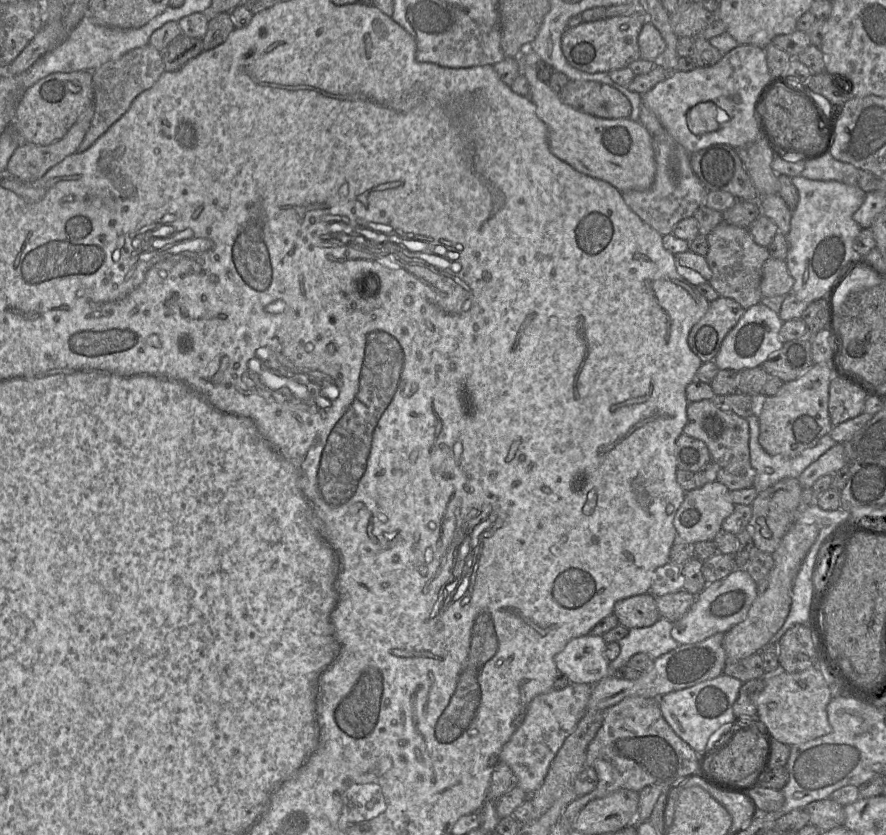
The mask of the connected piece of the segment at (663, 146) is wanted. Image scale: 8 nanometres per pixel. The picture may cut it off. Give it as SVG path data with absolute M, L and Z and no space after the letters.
M662 125L661 130L652 135L652 140L656 162L653 184L646 190L627 190L621 193L629 209L663 237L671 234L679 221L692 217L695 210L702 205L706 192L710 190L706 190L693 173L689 153Z

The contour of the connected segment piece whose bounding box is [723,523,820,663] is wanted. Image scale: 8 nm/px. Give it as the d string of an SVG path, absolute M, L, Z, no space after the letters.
M794 523L772 554L774 566L768 576L757 583L757 597L747 617L724 634L726 663L736 663L752 654L760 653L783 626L791 606L792 588L800 567L816 541L820 528L816 524Z

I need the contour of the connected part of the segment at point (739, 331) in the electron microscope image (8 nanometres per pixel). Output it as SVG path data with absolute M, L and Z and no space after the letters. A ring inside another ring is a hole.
M760 303L753 305L744 311L740 320L726 335L713 362L718 369L735 372L761 366L771 354L783 346L783 342L779 338L782 324L778 313Z

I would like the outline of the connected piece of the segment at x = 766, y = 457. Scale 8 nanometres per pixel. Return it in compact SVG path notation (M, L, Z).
M752 415L746 418L749 424L750 463L756 471L753 488L759 493L785 478L798 478L800 474L816 461L836 442L829 434L824 435L818 443L804 450L796 457L769 455L759 444L759 419Z

